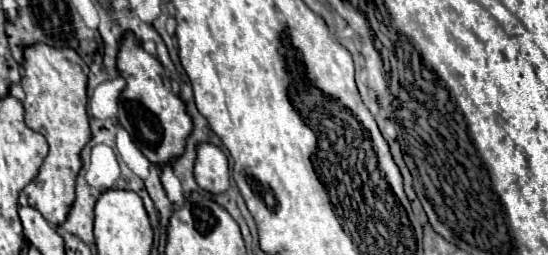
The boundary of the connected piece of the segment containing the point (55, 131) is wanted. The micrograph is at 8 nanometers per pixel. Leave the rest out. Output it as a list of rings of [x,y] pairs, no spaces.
[[[26,45],[22,69],[24,77],[20,85],[26,93],[22,101],[26,125],[46,137],[50,151],[40,167],[38,177],[22,189],[18,203],[38,209],[48,223],[58,225],[66,219],[66,213],[74,201],[74,181],[82,167],[80,151],[90,139],[86,113],[88,69],[74,49],[54,49],[48,45]]]

